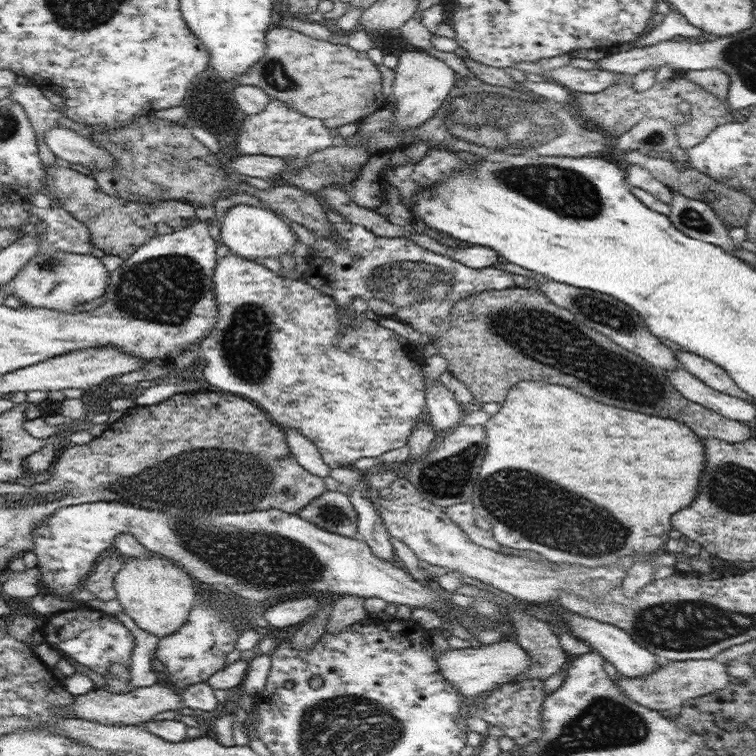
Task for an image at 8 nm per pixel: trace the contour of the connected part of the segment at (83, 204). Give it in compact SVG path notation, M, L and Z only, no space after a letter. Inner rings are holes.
M54 162L46 169L48 190L60 207L64 207L76 220L83 222L90 231L96 247L106 255L113 254L126 261L131 254L148 239L156 236L156 224L165 222L177 231L195 222L194 209L190 203L180 199L153 202L132 202L128 199L106 194L96 179L72 170L66 162Z

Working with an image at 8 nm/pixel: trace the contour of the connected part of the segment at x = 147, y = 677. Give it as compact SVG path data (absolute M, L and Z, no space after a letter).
M122 611L118 613L117 617L134 637L135 646L131 654L130 687L154 685L161 680L161 677L152 667L160 638L142 630L128 614Z

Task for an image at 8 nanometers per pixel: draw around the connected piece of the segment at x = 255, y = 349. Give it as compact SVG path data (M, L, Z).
M233 252L219 257L212 282L214 282L214 296L216 296L216 306L218 306L218 311L216 311L216 320L218 321L216 321L214 328L210 330L210 333L204 335L204 339L199 344L200 350L202 350L202 357L206 360L203 373L206 387L214 386L220 391L242 395L255 404L261 404L262 408L272 416L273 422L283 430L294 428L302 436L308 437L308 440L319 449L321 458L331 470L354 466L356 460L360 458L380 458L382 454L395 448L402 448L402 446L407 444L410 433L420 424L420 412L427 406L424 376L422 376L424 359L420 358L420 353L416 346L404 340L394 330L378 324L378 319L368 319L355 329L350 326L350 330L356 330L360 334L350 352L340 347L334 347L332 340L338 338L340 317L343 312L335 304L331 296L325 295L306 281L300 281L293 276L286 279L286 277L283 277L283 272L275 273L253 260L241 258Z

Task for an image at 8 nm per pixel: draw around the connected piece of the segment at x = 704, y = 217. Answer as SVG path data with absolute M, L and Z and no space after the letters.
M672 192L672 196L668 218L685 235L716 244L730 254L740 248L739 245L734 244L722 218L707 202L688 198L680 192Z

